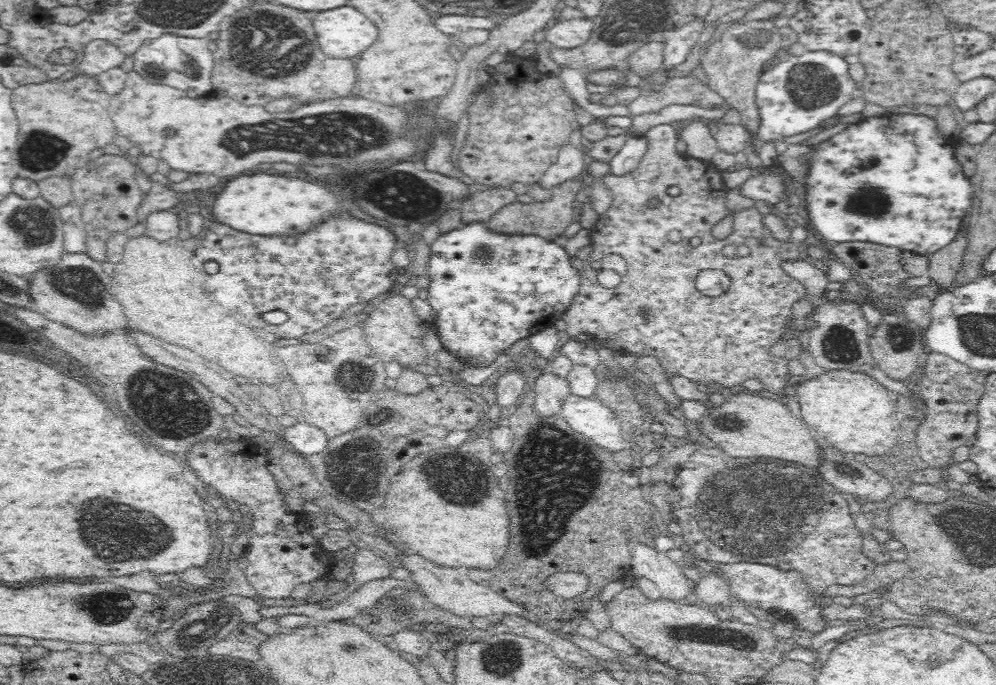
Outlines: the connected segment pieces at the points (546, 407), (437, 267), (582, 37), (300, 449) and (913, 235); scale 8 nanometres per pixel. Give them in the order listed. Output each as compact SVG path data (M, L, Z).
M548 369L537 371L537 377L531 391L534 394L532 414L538 418L558 416L564 400L570 394L565 379L556 378Z
M470 224L469 226L461 227L459 230L454 230L450 233L445 233L433 242L431 247L430 262L428 264L428 276L430 276L428 300L437 312L435 318L434 328L437 334L440 335L440 341L443 346L450 348L450 351L456 355L462 355L463 358L468 360L476 360L476 362L482 362L486 365L492 360L495 360L500 356L500 352L504 348L509 348L512 344L520 339L524 339L530 334L534 334L537 330L551 327L551 324L558 318L558 315L567 307L569 300L573 297L578 290L578 284L580 284L580 276L578 271L574 269L570 264L570 258L564 251L563 246L555 241L546 241L541 237L534 236L514 236L514 237L502 237L500 235L494 235L484 230L484 224L476 225Z
M580 16L570 20L559 19L552 28L546 30L545 38L553 47L575 47L585 43L595 30L594 18Z
M299 420L296 426L286 428L285 438L288 438L287 441L298 453L308 456L324 451L324 448L328 446L330 436L324 434L321 428L308 426L308 423L302 423Z
M904 114L862 118L858 122L851 124L850 127L820 143L820 152L814 154L812 170L808 174L808 205L806 210L814 227L818 229L820 235L826 241L836 243L872 242L874 244L884 244L885 246L896 246L903 251L909 250L924 255L946 246L956 236L956 232L958 232L958 228L960 228L960 224L966 216L974 196L970 180L962 174L960 165L954 160L953 153L950 152L953 145L946 146L948 142L951 141L942 138L938 133L934 119L925 115Z

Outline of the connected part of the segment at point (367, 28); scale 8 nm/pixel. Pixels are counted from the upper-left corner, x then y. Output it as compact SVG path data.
M350 6L317 11L312 22L319 47L327 57L357 56L378 38L378 28Z

